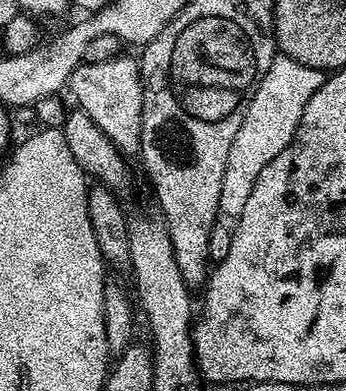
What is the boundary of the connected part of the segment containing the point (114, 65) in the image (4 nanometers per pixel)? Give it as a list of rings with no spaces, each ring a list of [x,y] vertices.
[[[120,53],[115,59],[100,64],[80,63],[71,75],[69,91],[75,94],[74,102],[122,152],[135,153],[141,137],[143,81],[140,60],[126,59],[126,54]]]

